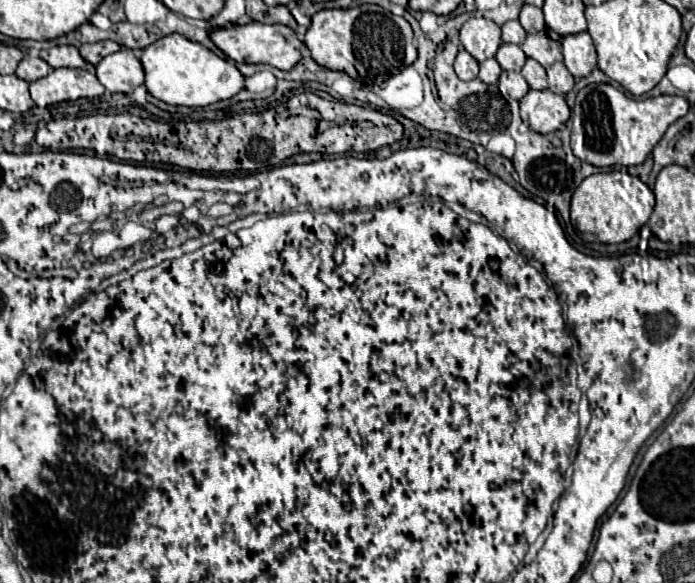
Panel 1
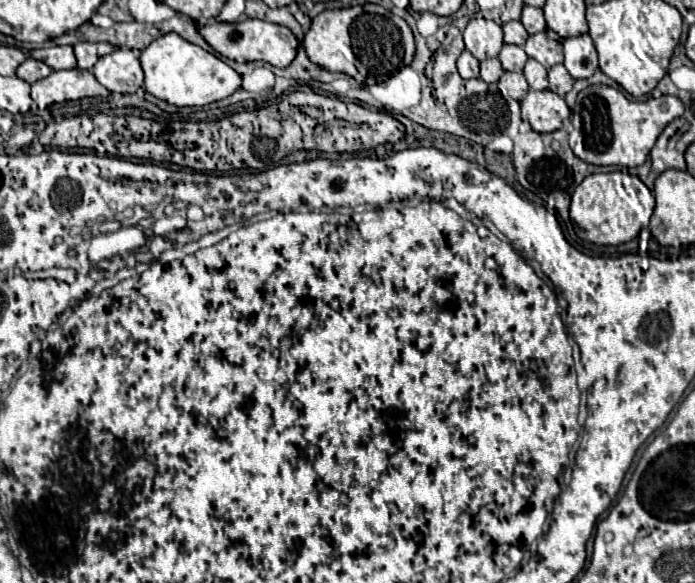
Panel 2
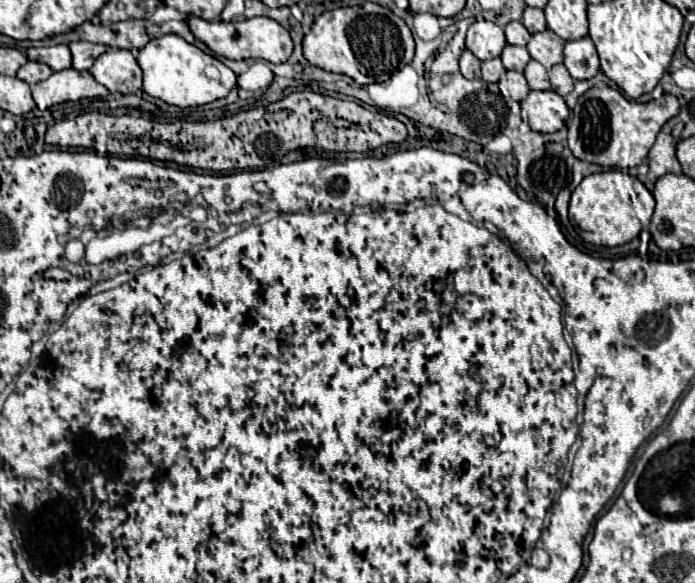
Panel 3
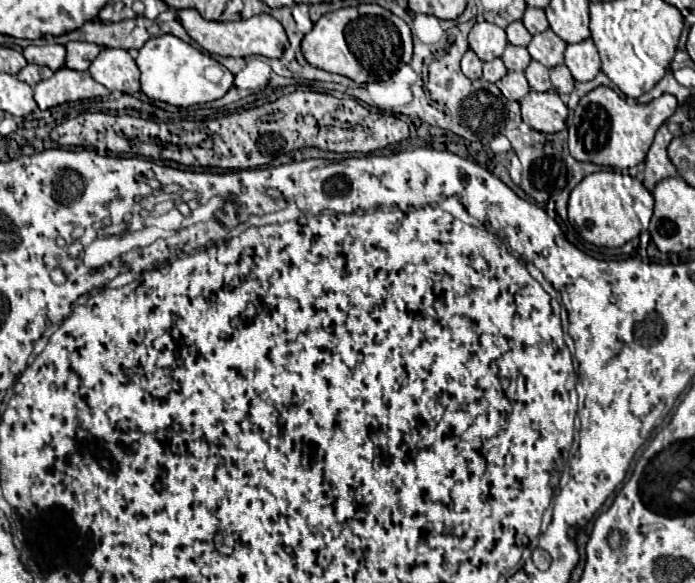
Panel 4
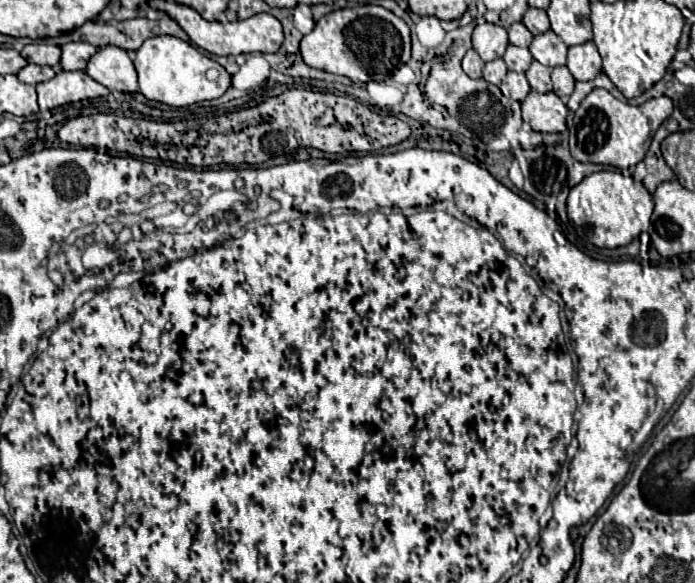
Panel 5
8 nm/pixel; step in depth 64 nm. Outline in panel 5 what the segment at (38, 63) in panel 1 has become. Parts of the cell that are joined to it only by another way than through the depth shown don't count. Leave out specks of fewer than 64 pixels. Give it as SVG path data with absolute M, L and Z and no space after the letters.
M28 64L26 68L22 68L18 72L18 80L20 82L26 82L30 86L36 86L40 82L46 82L46 80L50 80L54 76L56 76L56 72L50 66L38 66L38 64Z

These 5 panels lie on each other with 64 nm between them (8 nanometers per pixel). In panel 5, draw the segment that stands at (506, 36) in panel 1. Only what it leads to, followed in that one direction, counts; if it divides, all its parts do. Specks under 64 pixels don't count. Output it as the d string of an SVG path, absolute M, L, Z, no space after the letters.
M522 22L512 24L512 26L508 28L508 36L510 36L510 44L522 46L522 48L530 46L530 42L532 42L532 38L534 38L534 36L530 34L530 30L528 30Z

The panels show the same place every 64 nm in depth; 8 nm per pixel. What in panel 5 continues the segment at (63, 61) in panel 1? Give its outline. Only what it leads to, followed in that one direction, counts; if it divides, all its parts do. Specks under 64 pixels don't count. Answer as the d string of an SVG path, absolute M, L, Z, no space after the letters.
M28 44L20 52L28 62L34 62L38 66L56 66L60 62L60 48L58 46L46 46L46 44Z

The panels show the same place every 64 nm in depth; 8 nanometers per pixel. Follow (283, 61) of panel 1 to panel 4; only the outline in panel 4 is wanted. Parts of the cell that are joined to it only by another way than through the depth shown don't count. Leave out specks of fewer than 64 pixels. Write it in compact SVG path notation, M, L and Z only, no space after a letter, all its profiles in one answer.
M184 8L184 10L176 10L176 16L180 18L180 24L190 34L190 38L216 56L240 58L240 56L260 54L266 58L280 58L284 48L288 48L288 38L282 24L270 14L258 14L252 16L250 20L238 20L238 22L208 22L196 10Z

